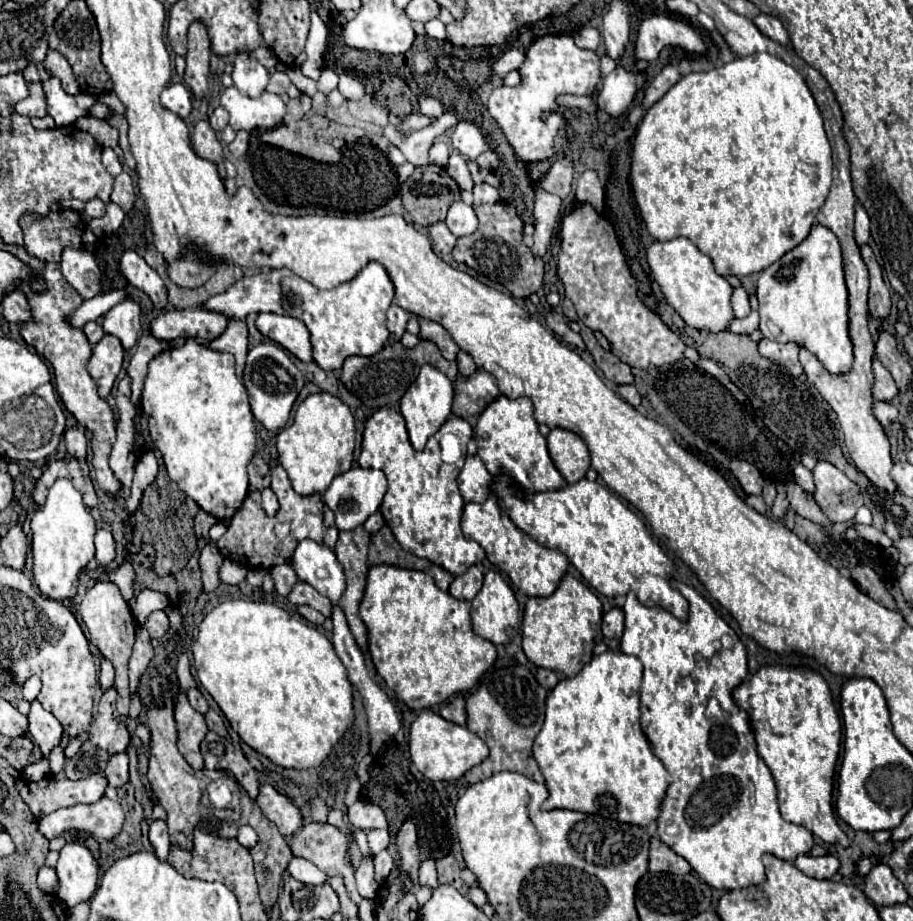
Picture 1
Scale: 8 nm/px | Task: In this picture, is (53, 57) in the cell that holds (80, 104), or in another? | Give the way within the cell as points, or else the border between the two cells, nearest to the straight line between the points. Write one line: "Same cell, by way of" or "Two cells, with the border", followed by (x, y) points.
Two cells, with the border (42, 82), (51, 77), (57, 77), (67, 93), (76, 95), (80, 92)

